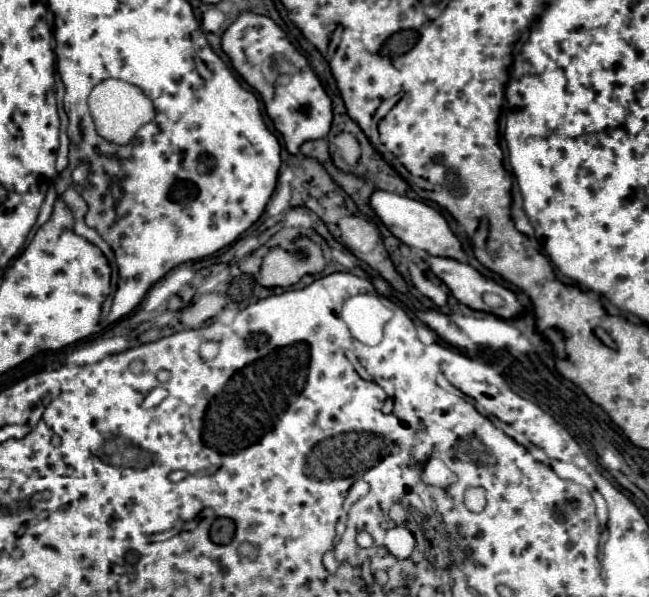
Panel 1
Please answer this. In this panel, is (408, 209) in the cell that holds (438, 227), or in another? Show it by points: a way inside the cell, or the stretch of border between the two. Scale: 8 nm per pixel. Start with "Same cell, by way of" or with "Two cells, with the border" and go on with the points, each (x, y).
Same cell, by way of (425, 211)

